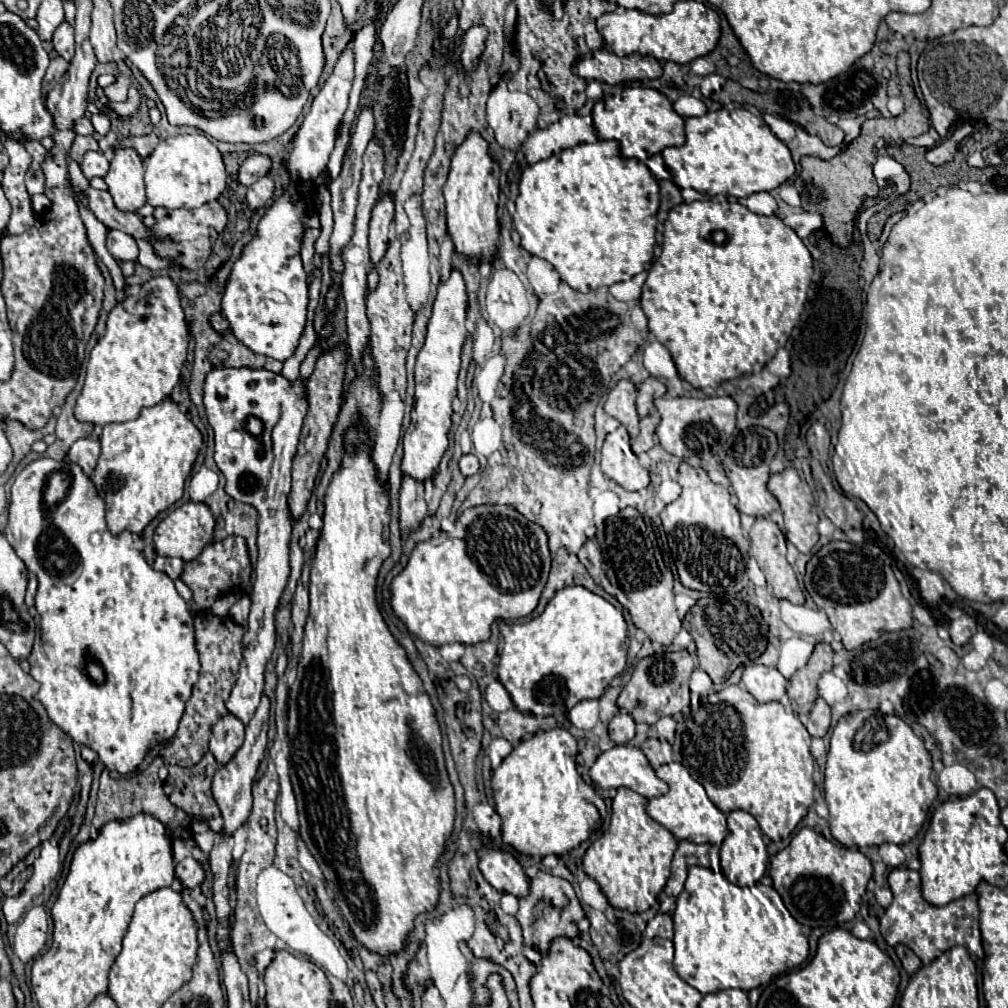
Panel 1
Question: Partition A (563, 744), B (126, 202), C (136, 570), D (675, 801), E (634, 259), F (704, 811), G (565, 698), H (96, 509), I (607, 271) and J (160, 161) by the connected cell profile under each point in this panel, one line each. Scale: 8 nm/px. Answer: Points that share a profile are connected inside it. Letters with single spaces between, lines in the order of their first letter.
A
B
C H
D F
E I
G
J

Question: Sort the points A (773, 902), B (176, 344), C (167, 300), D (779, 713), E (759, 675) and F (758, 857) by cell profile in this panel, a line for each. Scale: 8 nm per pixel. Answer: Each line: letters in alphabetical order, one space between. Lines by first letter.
A
B C
D
E
F

